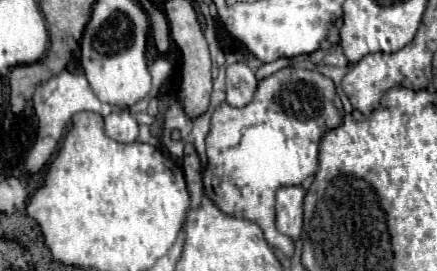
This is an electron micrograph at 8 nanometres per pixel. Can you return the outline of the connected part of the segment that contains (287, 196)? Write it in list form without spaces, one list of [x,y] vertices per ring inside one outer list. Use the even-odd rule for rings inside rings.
[[[283,187],[277,191],[275,225],[291,239],[299,239],[303,229],[303,197],[305,191],[301,187]]]

